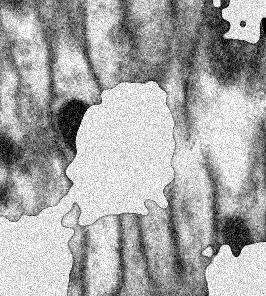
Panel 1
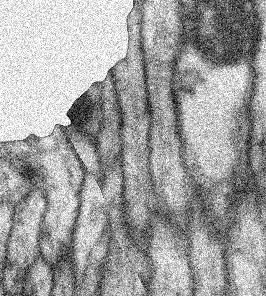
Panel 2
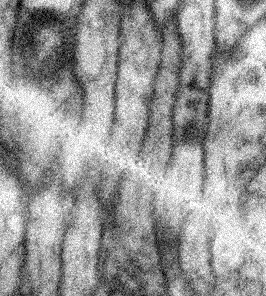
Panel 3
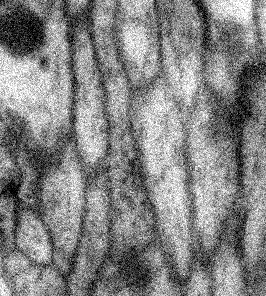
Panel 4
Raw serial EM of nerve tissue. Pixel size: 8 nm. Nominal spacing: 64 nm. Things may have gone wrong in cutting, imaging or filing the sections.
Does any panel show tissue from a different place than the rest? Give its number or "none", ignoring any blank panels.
none

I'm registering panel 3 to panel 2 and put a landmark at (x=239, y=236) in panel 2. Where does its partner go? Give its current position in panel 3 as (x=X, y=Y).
(x=10, y=245)

